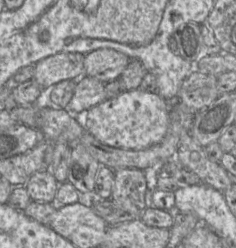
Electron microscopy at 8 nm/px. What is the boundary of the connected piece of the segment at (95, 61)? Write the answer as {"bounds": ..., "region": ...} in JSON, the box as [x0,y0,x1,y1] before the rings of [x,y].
{"bounds":[83,49,130,83],"region":[[[96,49],[85,55],[83,75],[108,83],[118,79],[130,61],[127,55],[114,49]]]}

